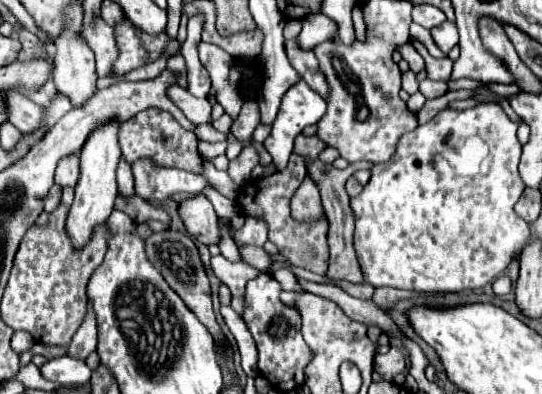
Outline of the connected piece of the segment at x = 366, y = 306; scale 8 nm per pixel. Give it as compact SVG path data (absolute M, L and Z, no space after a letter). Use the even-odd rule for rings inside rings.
M297 278L299 284L303 286L303 290L307 292L313 292L313 294L319 294L319 296L325 296L333 302L339 304L339 308L349 316L349 318L355 318L363 324L375 324L375 326L381 326L383 332L393 332L397 334L397 326L395 322L375 306L373 300L359 300L359 298L353 298L349 296L345 290L341 290L337 284L329 284L329 282L309 282L305 278Z

